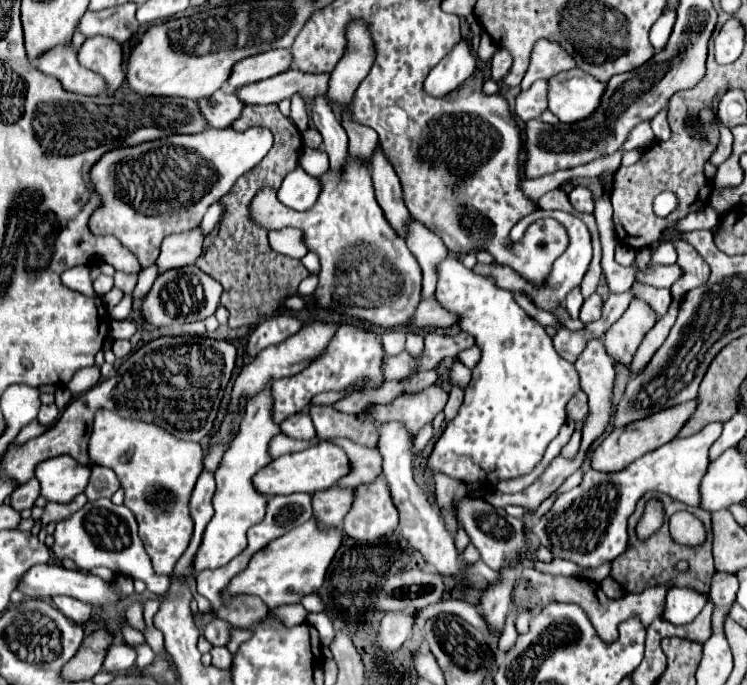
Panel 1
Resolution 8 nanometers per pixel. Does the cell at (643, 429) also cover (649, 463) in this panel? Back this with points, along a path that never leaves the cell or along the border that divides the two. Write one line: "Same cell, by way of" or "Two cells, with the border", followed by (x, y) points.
Two cells, with the border (593, 469), (608, 474), (621, 472), (628, 468), (632, 462), (644, 456), (644, 454), (657, 450), (661, 445), (677, 437)

